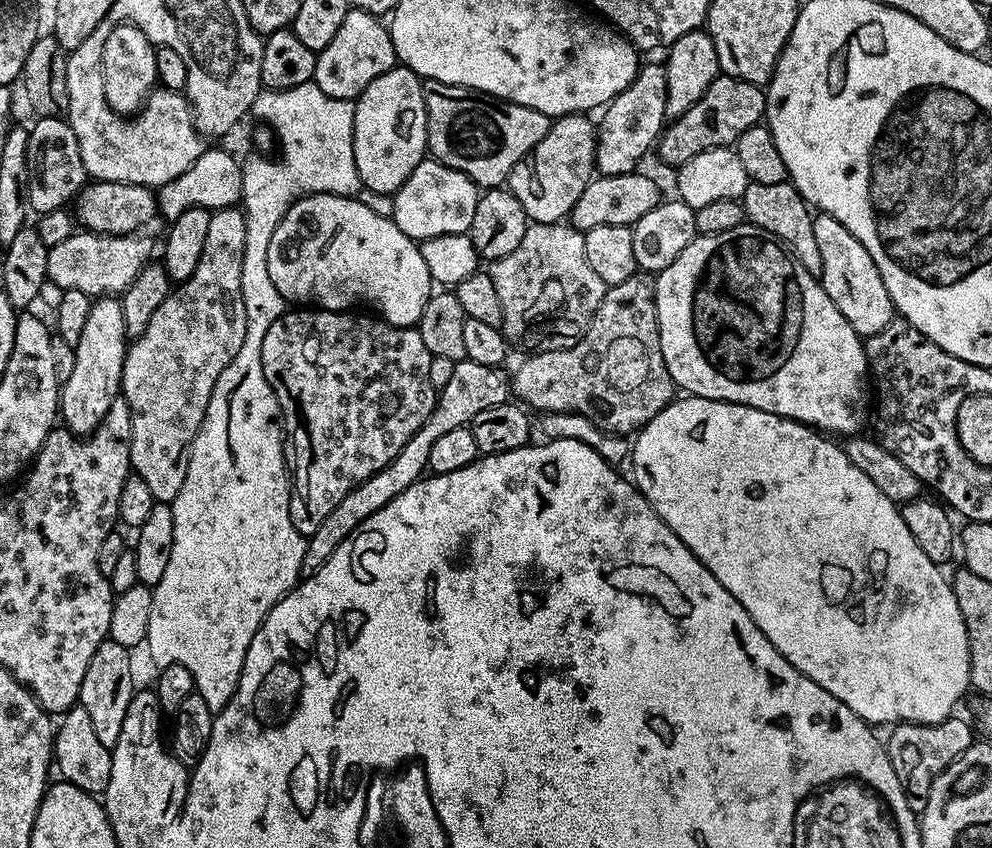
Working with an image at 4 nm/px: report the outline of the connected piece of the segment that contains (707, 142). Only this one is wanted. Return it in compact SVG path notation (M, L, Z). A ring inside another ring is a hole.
M721 74L714 82L710 82L706 94L702 94L702 98L698 98L698 102L694 102L686 114L675 117L665 127L658 141L658 152L660 148L660 156L668 164L685 164L694 158L694 154L735 145L736 139L750 130L750 126L761 123L765 112L766 92L761 85Z

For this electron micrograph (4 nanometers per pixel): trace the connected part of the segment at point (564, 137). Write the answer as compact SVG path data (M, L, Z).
M573 114L553 119L546 138L534 146L529 155L519 160L510 170L506 181L509 192L522 202L529 221L538 224L561 223L571 213L574 202L596 172L596 128L584 114Z

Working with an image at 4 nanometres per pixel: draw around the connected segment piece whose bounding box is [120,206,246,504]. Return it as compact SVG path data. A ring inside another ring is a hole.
M239 207L217 208L212 212L210 218L210 230L206 233L206 246L202 246L202 258L198 258L198 266L194 266L194 274L190 278L179 281L169 292L166 302L154 310L154 315L150 317L150 322L146 325L146 330L136 340L128 345L128 352L124 356L124 365L122 366L122 382L120 391L122 399L130 406L130 462L132 463L132 472L138 478L146 482L147 489L150 490L156 502L162 504L171 504L178 498L178 490L182 490L182 482L186 482L186 466L188 465L188 452L192 448L194 438L204 421L206 406L210 402L210 394L226 366L242 350L242 338L246 338L246 306L242 306L242 254L246 250L246 222L244 221L243 211Z

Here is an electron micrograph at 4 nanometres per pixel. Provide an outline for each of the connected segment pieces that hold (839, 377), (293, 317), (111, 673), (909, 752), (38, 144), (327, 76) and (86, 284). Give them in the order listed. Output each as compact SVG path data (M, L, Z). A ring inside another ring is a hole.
M745 222L734 230L726 230L726 234L697 235L696 239L690 242L690 246L686 246L686 250L682 250L682 254L678 254L678 258L674 258L670 266L666 266L666 270L658 273L654 287L662 358L666 362L666 370L670 370L670 378L677 389L685 388L683 391L690 396L721 400L727 404L741 404L775 416L784 416L788 420L796 420L809 429L819 430L824 434L835 434L840 438L865 431L864 423L867 420L869 423L870 420L870 373L868 359L864 353L864 340L850 326L850 322L842 318L838 306L834 306L819 279L811 276L774 234L762 230L757 224Z
M300 306L286 310L262 338L262 370L280 403L290 461L290 518L306 538L350 490L378 474L414 438L436 405L437 385L432 385L434 357L422 342L419 327L394 328L375 315L359 316L356 310L331 312Z
M110 639L103 640L98 650L94 650L90 666L86 666L86 678L82 678L78 703L84 707L86 714L90 714L96 737L107 748L113 748L118 742L118 734L122 734L122 722L126 722L126 710L134 691L132 656L133 653L126 646L118 646L118 642Z
M953 714L937 724L898 724L886 736L888 757L894 766L894 774L898 774L898 782L902 782L902 790L909 801L923 802L928 799L930 786L934 786L934 778L950 766L974 742L974 728L967 720L959 720Z
M42 116L35 122L36 125L28 128L28 145L26 146L28 206L33 213L43 214L71 205L76 195L84 189L89 175L82 162L82 150L78 150L78 138L74 138L74 130L68 125L67 119L58 116Z
M349 7L346 18L342 18L342 26L338 26L334 38L330 38L330 46L316 53L316 69L312 80L322 90L322 94L330 94L330 98L355 101L386 70L397 67L398 44L392 41L385 21L381 17L370 14L361 8Z
M73 231L66 242L58 242L48 250L46 270L48 279L64 290L82 290L93 298L112 298L123 294L138 278L138 272L149 263L152 244L144 234L131 236L102 236L99 232Z

